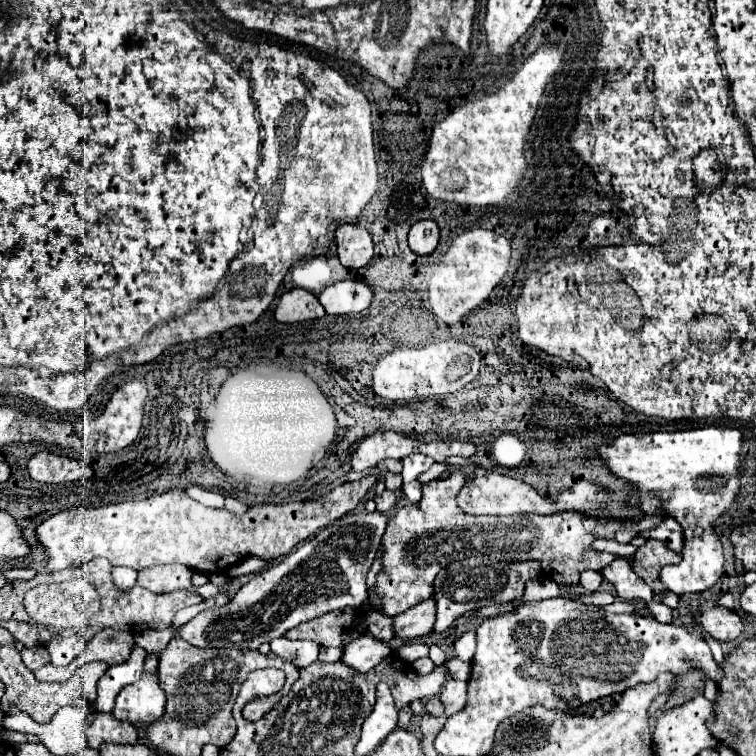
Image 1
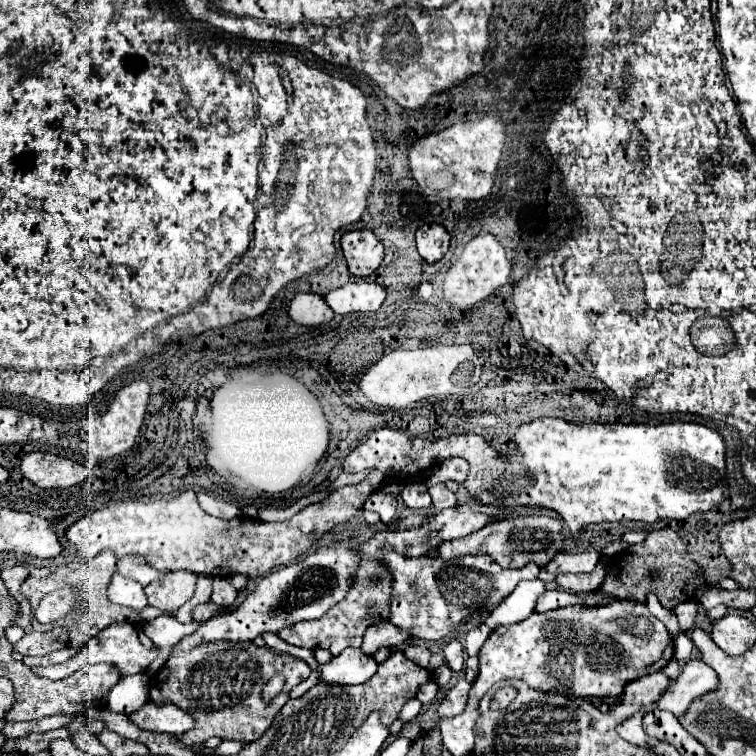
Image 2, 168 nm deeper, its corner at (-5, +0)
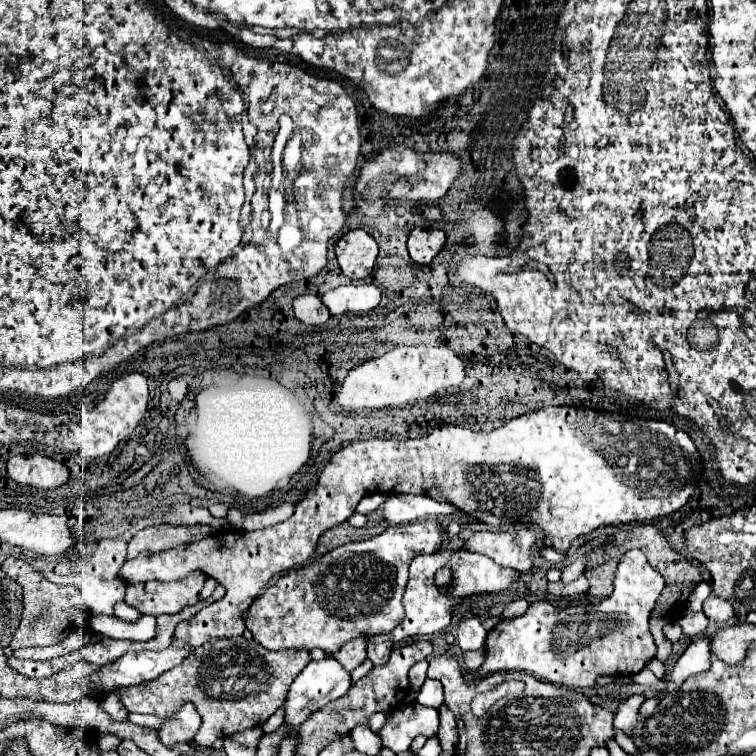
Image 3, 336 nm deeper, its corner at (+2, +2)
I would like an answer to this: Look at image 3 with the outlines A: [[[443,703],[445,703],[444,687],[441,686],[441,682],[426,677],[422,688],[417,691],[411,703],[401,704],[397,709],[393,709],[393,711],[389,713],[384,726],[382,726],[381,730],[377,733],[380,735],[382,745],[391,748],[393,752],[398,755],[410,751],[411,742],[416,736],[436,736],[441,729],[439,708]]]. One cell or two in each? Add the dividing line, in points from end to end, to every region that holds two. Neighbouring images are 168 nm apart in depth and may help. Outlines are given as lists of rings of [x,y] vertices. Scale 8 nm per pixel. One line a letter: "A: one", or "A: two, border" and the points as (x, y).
A: two, border (413, 699), (420, 705), (438, 709)

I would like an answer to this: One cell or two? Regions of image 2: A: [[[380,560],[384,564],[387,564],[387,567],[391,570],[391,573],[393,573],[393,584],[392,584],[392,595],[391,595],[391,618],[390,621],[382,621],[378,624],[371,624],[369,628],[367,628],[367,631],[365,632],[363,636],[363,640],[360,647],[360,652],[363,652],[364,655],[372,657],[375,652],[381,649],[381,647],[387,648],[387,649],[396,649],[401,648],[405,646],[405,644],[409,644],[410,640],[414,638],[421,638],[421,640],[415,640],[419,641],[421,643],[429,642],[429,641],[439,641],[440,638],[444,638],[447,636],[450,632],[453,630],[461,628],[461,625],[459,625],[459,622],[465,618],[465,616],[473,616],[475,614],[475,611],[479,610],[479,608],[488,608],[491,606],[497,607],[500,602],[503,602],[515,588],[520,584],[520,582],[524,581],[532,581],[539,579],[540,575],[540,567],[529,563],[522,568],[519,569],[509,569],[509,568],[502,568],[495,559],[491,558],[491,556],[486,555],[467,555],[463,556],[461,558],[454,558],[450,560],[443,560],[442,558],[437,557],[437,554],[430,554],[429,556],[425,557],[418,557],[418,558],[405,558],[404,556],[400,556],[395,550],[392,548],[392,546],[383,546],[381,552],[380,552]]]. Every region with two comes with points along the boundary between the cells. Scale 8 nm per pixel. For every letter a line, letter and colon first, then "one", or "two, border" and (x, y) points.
A: two, border (390, 620), (395, 626), (404, 630), (411, 638)

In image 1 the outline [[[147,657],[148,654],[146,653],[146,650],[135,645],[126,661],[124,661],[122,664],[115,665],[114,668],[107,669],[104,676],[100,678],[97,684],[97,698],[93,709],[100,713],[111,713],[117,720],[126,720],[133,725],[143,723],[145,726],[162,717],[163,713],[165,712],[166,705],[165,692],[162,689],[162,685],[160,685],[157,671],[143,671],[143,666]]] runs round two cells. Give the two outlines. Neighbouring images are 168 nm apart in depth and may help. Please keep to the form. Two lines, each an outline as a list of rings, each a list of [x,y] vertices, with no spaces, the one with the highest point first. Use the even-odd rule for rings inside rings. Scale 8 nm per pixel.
[[[135,645],[126,661],[107,669],[97,684],[97,698],[93,709],[100,713],[113,712],[118,693],[123,686],[139,679],[147,657],[146,650]]]
[[[143,671],[143,674],[139,676],[137,681],[123,686],[120,690],[115,700],[115,708],[111,714],[114,715],[117,720],[126,720],[133,725],[143,723],[145,726],[162,717],[165,712],[165,701],[165,692],[162,689],[162,685],[160,685],[158,672]]]

